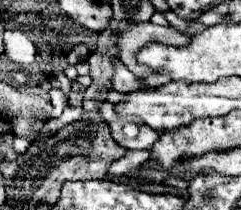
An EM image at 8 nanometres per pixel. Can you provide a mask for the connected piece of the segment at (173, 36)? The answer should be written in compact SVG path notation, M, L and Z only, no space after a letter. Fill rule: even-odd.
M139 23L139 25L129 27L127 31L119 31L117 33L119 57L129 67L129 71L133 71L137 77L151 75L151 71L147 67L135 63L137 51L149 41L161 41L165 45L185 45L189 41L189 37L175 31L173 27L159 27L153 23Z

